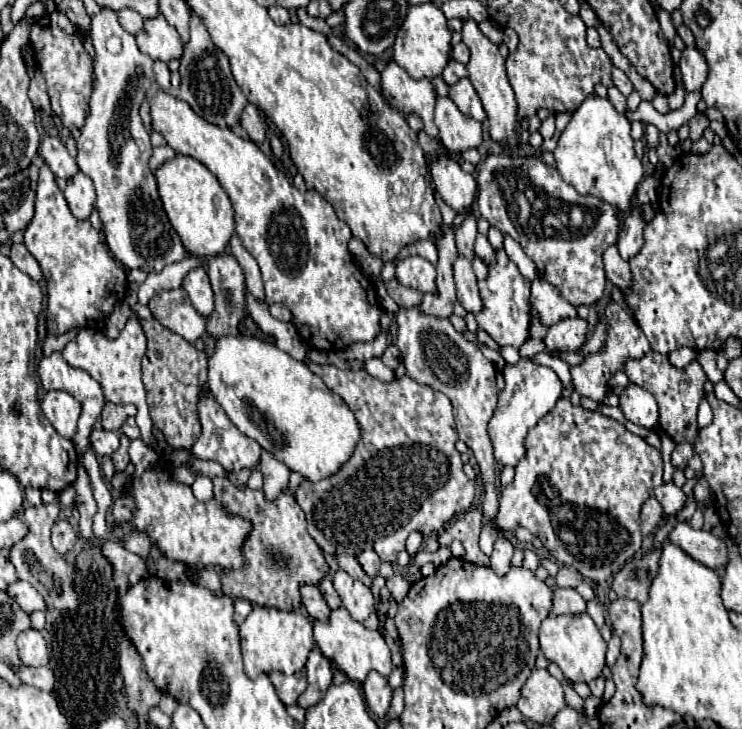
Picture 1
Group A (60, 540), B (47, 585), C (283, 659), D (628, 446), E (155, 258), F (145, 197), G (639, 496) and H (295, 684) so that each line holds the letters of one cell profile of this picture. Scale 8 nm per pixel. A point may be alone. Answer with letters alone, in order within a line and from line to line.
A
B
C
D G
E F
H

